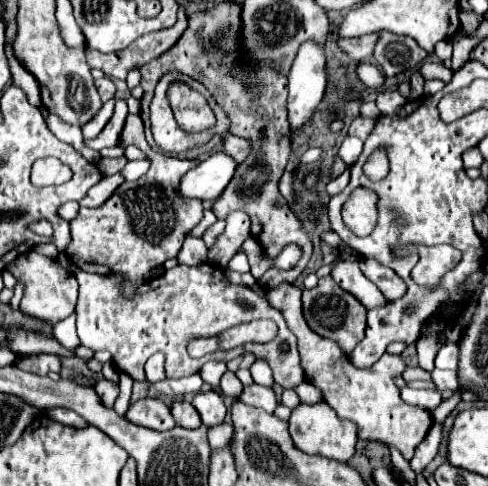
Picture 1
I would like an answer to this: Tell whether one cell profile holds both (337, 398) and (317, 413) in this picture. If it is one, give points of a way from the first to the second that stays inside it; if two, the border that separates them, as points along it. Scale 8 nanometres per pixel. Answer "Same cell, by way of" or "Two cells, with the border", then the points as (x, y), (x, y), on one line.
Two cells, with the border (323, 401), (326, 401), (326, 404), (336, 412), (338, 418), (350, 420), (350, 422), (356, 424), (359, 438)

